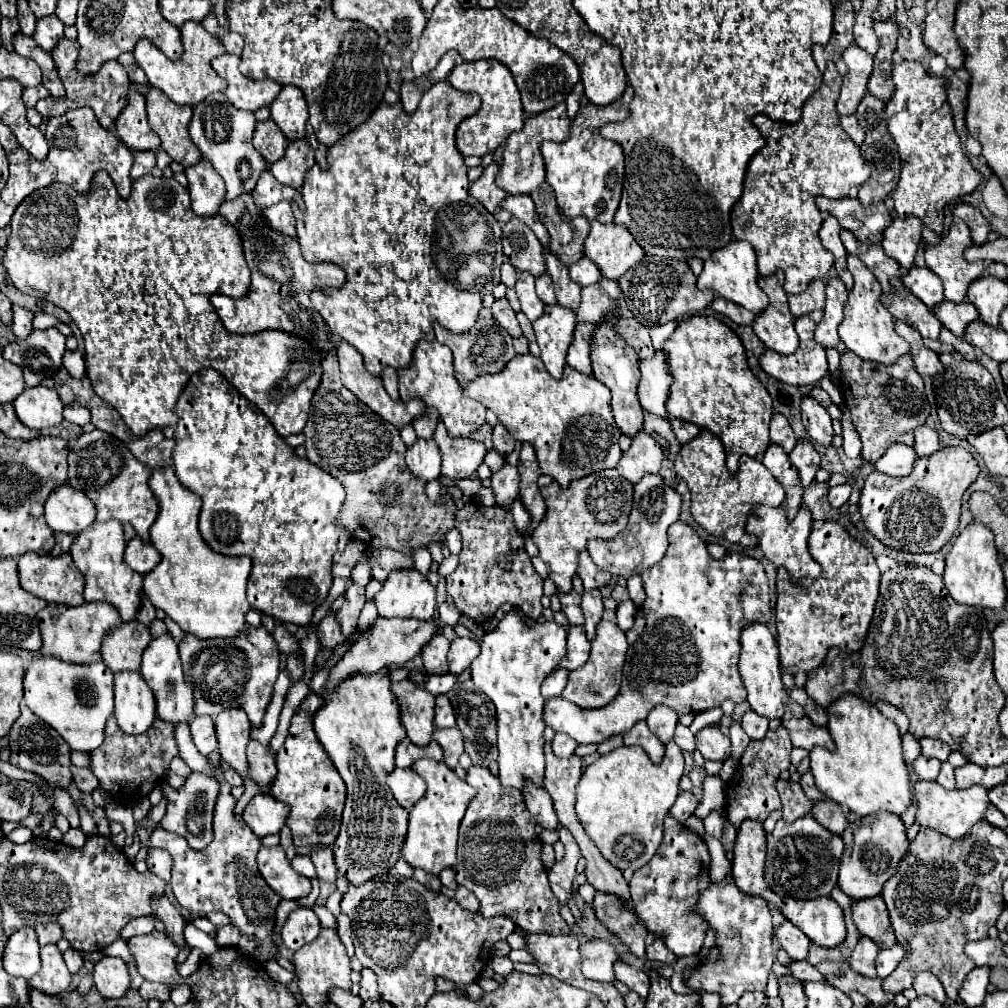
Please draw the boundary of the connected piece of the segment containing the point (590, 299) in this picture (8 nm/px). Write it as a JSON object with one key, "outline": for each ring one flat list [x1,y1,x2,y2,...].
{"outline":[[602,278,600,282,582,288,580,308,576,310,578,322,596,324,606,312,610,312,616,306,618,296,620,296,620,284,608,278]]}

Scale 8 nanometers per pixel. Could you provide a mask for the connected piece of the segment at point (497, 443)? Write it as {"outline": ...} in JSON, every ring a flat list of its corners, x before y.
{"outline":[[500,422,494,426,494,448,506,458,512,450,514,450,514,438,512,434,508,434,508,430,504,430,504,426,500,426]]}

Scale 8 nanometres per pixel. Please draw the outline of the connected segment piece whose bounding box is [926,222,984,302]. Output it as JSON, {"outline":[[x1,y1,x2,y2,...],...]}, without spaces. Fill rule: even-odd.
{"outline":[[952,222,948,234,938,244,926,246,926,266,944,282,944,296,950,302,964,302,968,286,984,274,980,262,966,262,964,250,972,246,970,230,964,222]]}

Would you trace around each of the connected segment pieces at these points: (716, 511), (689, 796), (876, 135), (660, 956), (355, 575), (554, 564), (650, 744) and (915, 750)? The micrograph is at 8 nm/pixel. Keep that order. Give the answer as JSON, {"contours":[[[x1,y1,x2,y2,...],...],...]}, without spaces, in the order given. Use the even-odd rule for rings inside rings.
{"contours":[[[700,430,696,438,682,444,680,454,674,460,676,474,686,480,692,492,692,516,694,520,708,530,712,536,722,536,740,546,758,546,758,538,746,532,746,520,754,504,770,504,780,506,784,502,784,488,772,478,768,468,762,466,760,460,752,456,740,458,740,468,736,474,726,470,725,450,718,438]],[[680,792,680,796,676,798,676,802,670,810,670,816,676,818,680,824,684,824,694,814,696,806,698,806,698,800,692,792]],[[866,94,854,116,858,118,860,126,866,132,866,138,860,144,860,152,868,158,868,162,872,166,872,174,870,174,868,182,864,182,858,190,858,198,862,204,870,204,872,200,884,200,890,194,890,190,896,186,898,174,900,174,900,156,896,150,896,142,892,140,892,136,888,136,888,128,884,126,884,100,880,100,872,94]],[[654,938,654,940,648,944,648,948,646,948,646,958,648,958,650,962,670,964,670,966,676,962,676,954,670,952,660,938]],[[358,562,358,564,352,568,352,574,350,574,350,578,352,578,352,582,366,586,366,584,368,584,368,580,372,578,370,564,366,564,366,562]],[[612,468,600,470,600,474,590,474,580,480,572,480,568,488,552,482,542,486,542,496,546,500,546,514,534,528,532,538,540,550,540,558,548,566,550,578,554,580,558,592,570,592,572,576,578,568,578,552,586,548,586,542,590,538,612,540,624,530,632,508,632,484,622,478,616,468]],[[636,722,636,726,632,726,632,730,626,732,624,744,642,746,648,752,648,756,652,758,652,762,660,762,664,756,664,744,660,744,660,740,654,738,654,734,648,730,646,722]],[[906,734,902,738,902,754,904,754,904,762,910,766,918,756,920,756,920,744,916,738,912,738,910,734]]]}

